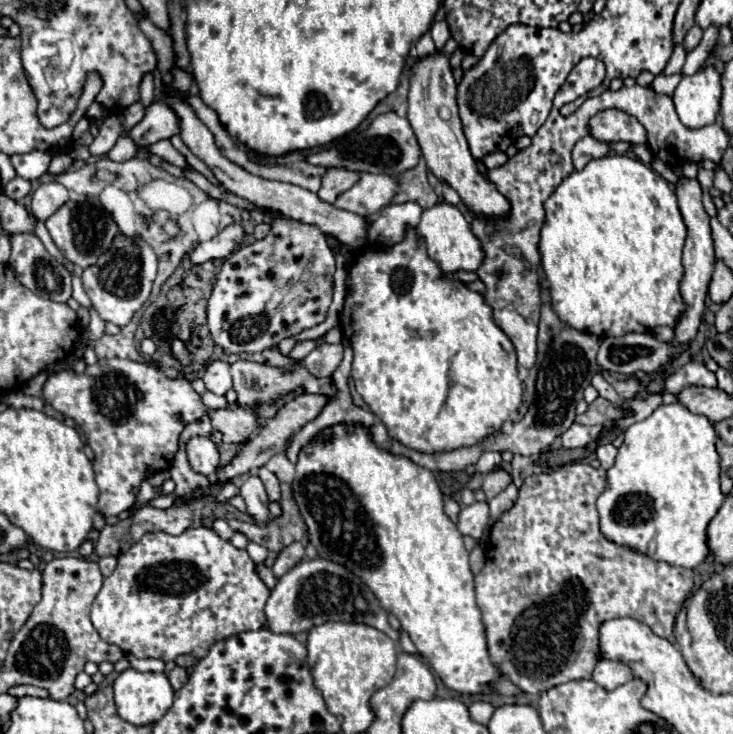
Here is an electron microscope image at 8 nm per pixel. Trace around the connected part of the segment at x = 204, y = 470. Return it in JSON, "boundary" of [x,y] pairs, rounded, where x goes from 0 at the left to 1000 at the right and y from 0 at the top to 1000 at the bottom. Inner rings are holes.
{"boundary":[[[284,594],[259,597],[254,608],[254,619],[256,619],[256,629],[265,643],[278,646],[278,649],[289,649],[295,643],[300,619],[297,619],[295,605]]]}

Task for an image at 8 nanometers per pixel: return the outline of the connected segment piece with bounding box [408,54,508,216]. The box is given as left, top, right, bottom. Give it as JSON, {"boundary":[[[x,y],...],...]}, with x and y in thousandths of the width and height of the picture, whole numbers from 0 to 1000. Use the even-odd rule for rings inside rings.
{"boundary":[[[606,74],[581,76],[565,90],[565,104],[559,109],[559,128],[557,128],[557,166],[568,183],[573,196],[576,213],[581,215],[584,229],[589,237],[614,251],[636,278],[636,283],[652,294],[688,294],[693,289],[693,272],[666,251],[666,245],[652,234],[649,218],[638,204],[638,193],[630,180],[630,166],[625,161],[622,144],[622,112],[617,106],[617,93]],[[603,147],[614,150],[614,163],[600,161]]]}

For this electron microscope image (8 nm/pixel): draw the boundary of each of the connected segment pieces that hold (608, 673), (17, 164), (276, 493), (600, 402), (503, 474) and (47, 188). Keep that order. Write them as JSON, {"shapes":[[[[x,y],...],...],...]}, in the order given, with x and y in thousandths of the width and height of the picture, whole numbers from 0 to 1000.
{"shapes":[[[[816,899],[813,910],[808,916],[808,926],[829,943],[854,932],[862,924],[865,924],[862,916],[857,916],[857,910],[851,910],[851,905],[840,902],[840,899]]],[[[46,204],[46,207],[35,207],[35,210],[19,210],[19,213],[14,213],[14,221],[25,240],[30,240],[35,245],[49,245],[63,234],[68,215],[71,213],[65,207]]],[[[357,635],[357,638],[352,640],[352,649],[355,649],[355,654],[360,657],[366,681],[368,681],[368,684],[382,684],[382,657],[379,657],[379,651],[374,649],[374,643],[368,643],[366,638]]],[[[816,542],[816,545],[810,545],[810,548],[802,553],[802,559],[799,559],[797,564],[786,567],[783,575],[799,580],[813,580],[813,578],[827,578],[827,580],[832,580],[835,572],[843,569],[843,567],[849,567],[849,564],[851,564],[851,561],[849,561],[846,556],[835,553],[835,550],[832,550],[829,545],[824,545],[824,542]]],[[[677,640],[677,643],[668,643],[660,649],[660,670],[666,678],[674,678],[679,676],[685,668],[690,668],[690,662],[698,657],[696,646],[690,640]]],[[[65,248],[65,251],[55,251],[49,256],[49,262],[44,264],[44,281],[41,283],[44,283],[44,292],[60,302],[90,272],[93,272],[93,259],[79,248]]]]}

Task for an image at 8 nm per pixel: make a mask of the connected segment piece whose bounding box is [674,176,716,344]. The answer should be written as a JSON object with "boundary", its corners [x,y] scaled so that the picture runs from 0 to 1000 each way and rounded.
{"boundary":[[[928,240],[925,248],[922,248],[922,267],[925,267],[925,281],[928,281],[936,313],[939,313],[936,332],[933,332],[933,351],[930,351],[933,379],[930,379],[930,387],[928,387],[928,398],[930,398],[930,406],[939,417],[939,422],[928,433],[925,444],[920,447],[920,452],[922,452],[920,463],[930,466],[930,469],[939,469],[939,466],[944,466],[944,460],[950,458],[952,444],[955,444],[955,433],[958,433],[958,425],[960,425],[960,409],[963,409],[963,398],[966,398],[966,384],[969,384],[969,376],[974,371],[977,351],[974,351],[974,338],[971,338],[969,294],[963,292],[963,286],[958,281],[958,253],[955,253],[952,243]]]}

